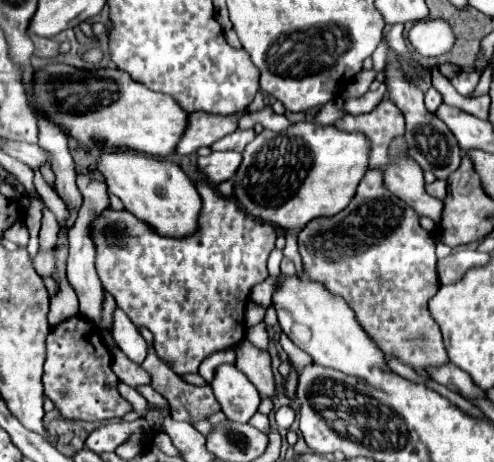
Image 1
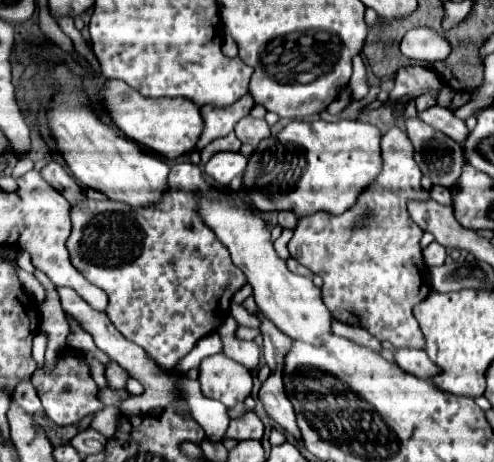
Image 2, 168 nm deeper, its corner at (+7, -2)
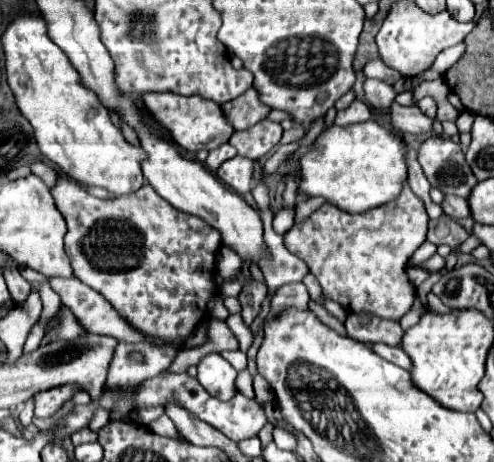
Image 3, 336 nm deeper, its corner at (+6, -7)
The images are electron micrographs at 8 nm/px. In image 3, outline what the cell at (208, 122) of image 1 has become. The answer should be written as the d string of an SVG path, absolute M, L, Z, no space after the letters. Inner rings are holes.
M250 87L246 93L242 93L238 99L232 99L222 105L228 121L234 125L236 131L242 131L246 127L252 127L254 123L262 121L268 117L272 111L258 99L258 91Z

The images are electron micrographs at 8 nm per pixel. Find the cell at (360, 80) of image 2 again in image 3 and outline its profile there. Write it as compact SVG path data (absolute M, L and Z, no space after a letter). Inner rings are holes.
M354 101L354 107L348 107L344 111L338 111L336 115L336 125L338 127L348 127L348 125L356 125L362 121L368 121L370 115L370 107L362 107L362 103ZM358 105L358 107L356 107Z

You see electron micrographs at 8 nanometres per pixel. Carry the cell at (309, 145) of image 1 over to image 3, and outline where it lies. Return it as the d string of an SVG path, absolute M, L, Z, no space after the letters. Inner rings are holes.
M372 119L346 129L334 125L330 131L320 133L312 147L298 149L294 159L298 165L298 191L308 197L324 197L348 213L364 213L382 203L390 203L390 199L400 195L408 179L406 143L402 135L390 133Z

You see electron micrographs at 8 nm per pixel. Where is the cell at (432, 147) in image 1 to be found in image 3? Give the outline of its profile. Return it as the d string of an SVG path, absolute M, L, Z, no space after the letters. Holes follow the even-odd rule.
M426 139L418 151L418 163L430 185L440 189L444 195L468 199L470 191L478 183L464 159L460 145L450 139Z

